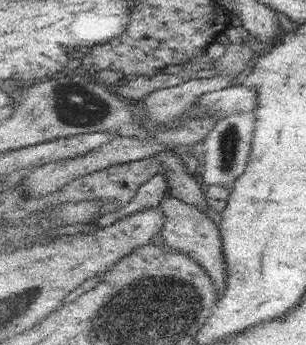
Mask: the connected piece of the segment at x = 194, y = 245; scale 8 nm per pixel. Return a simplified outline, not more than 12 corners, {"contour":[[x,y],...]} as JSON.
{"contour":[[171,192],[162,209],[166,243],[197,259],[228,289],[221,225]]}

